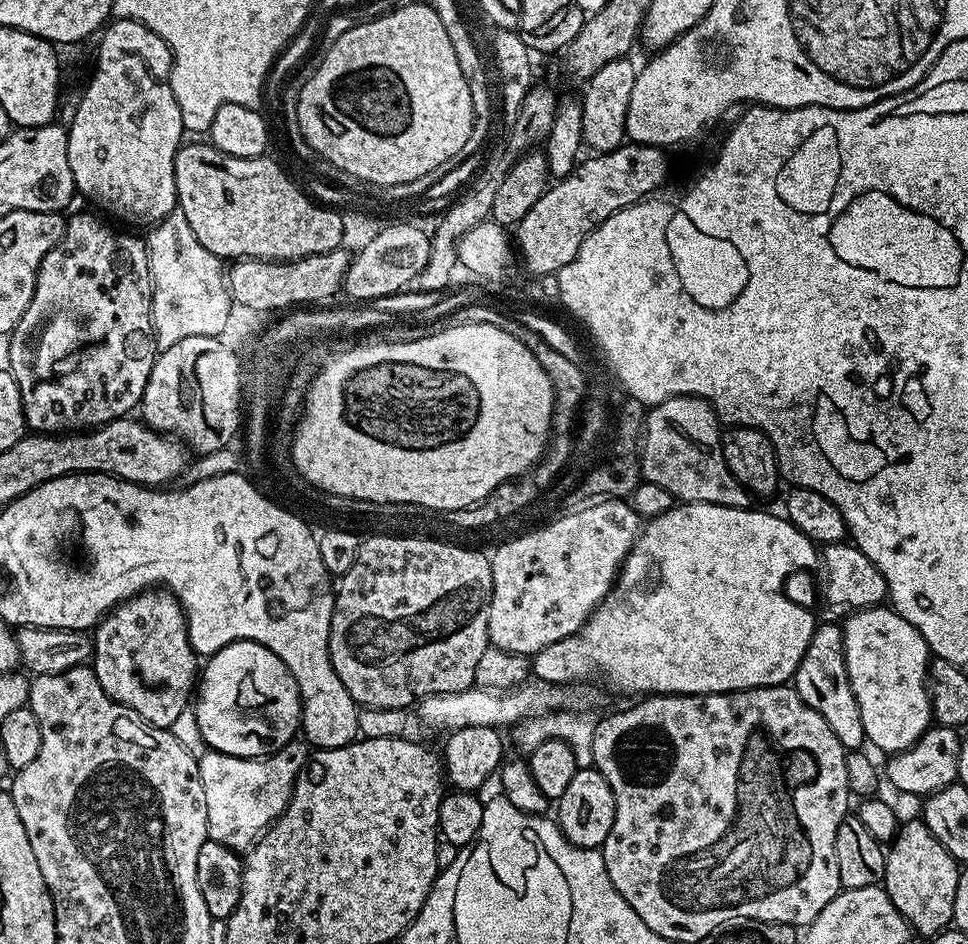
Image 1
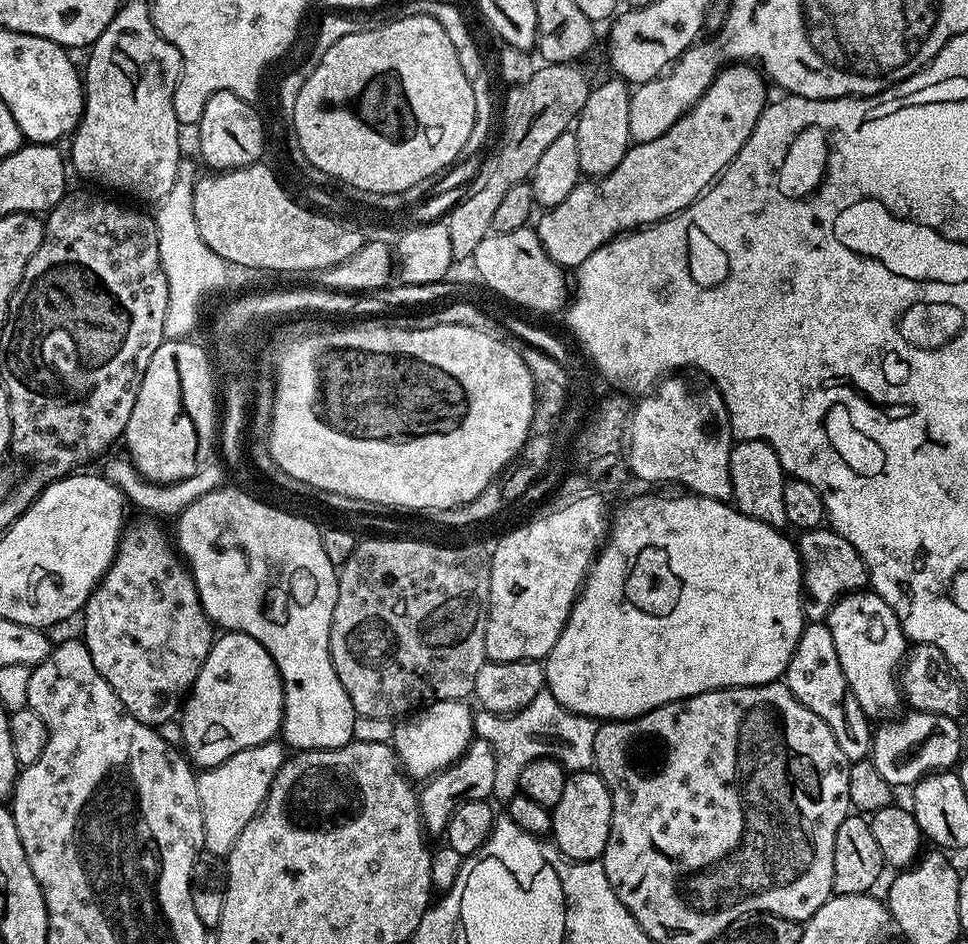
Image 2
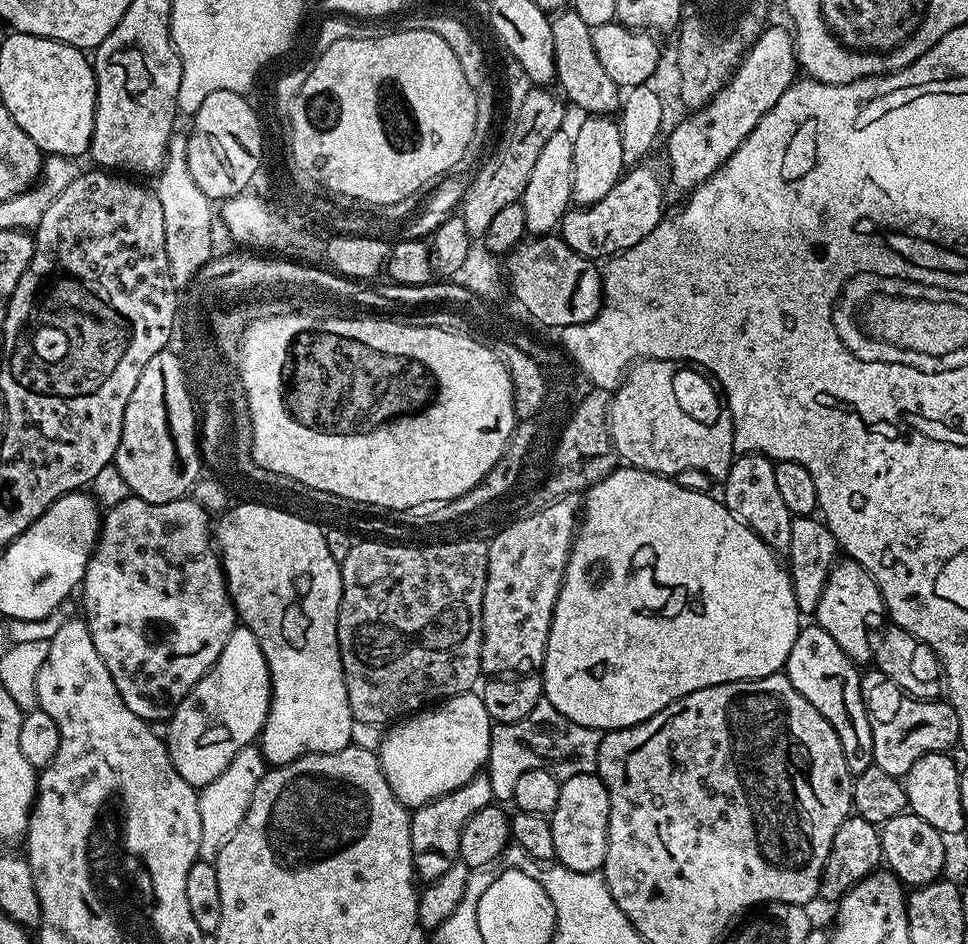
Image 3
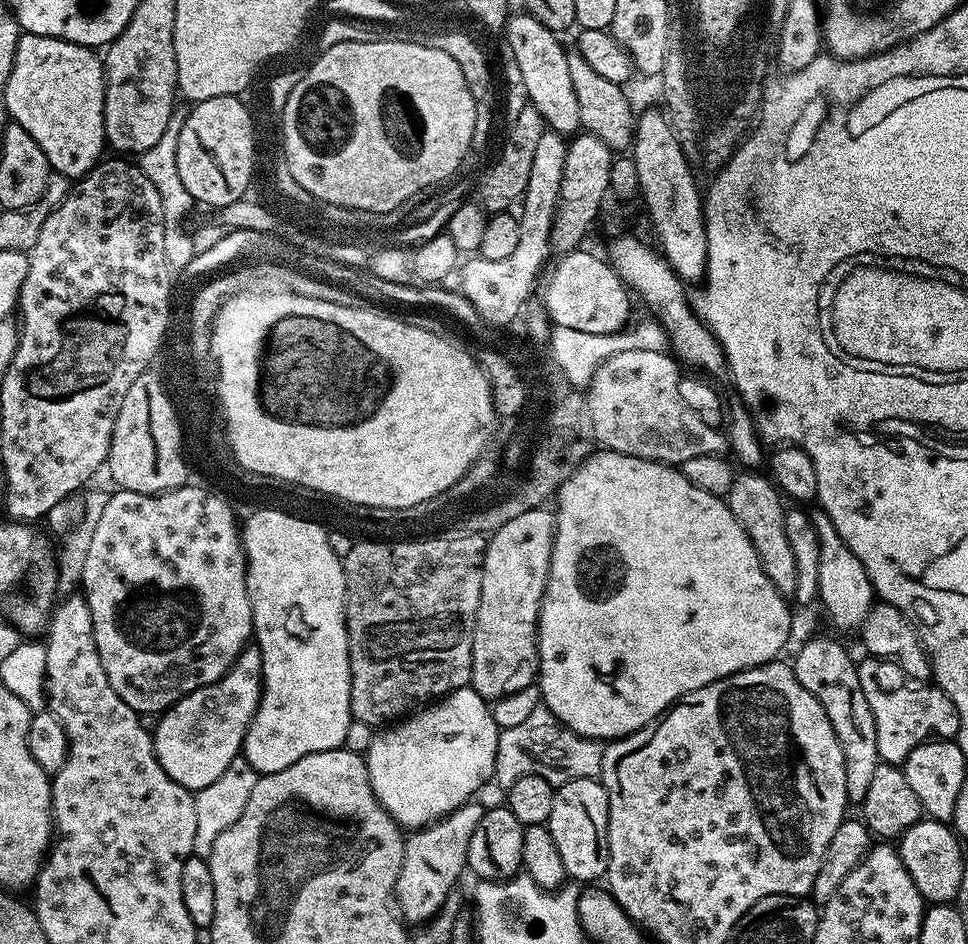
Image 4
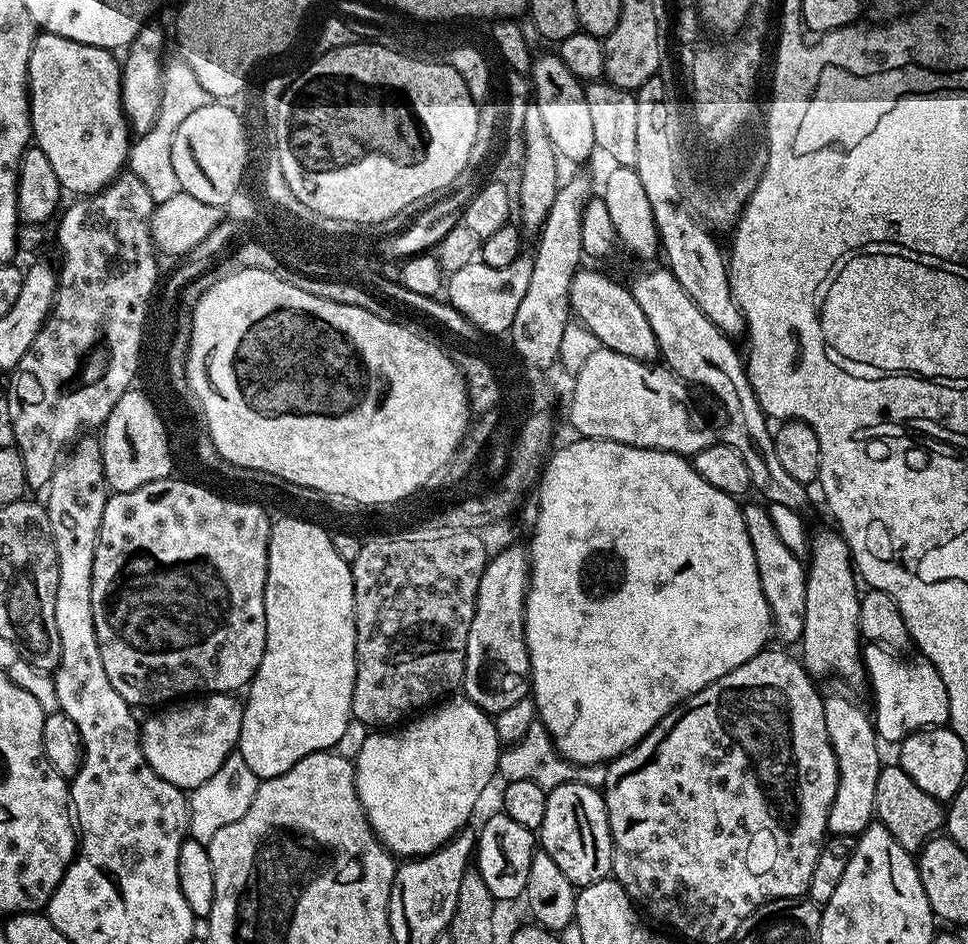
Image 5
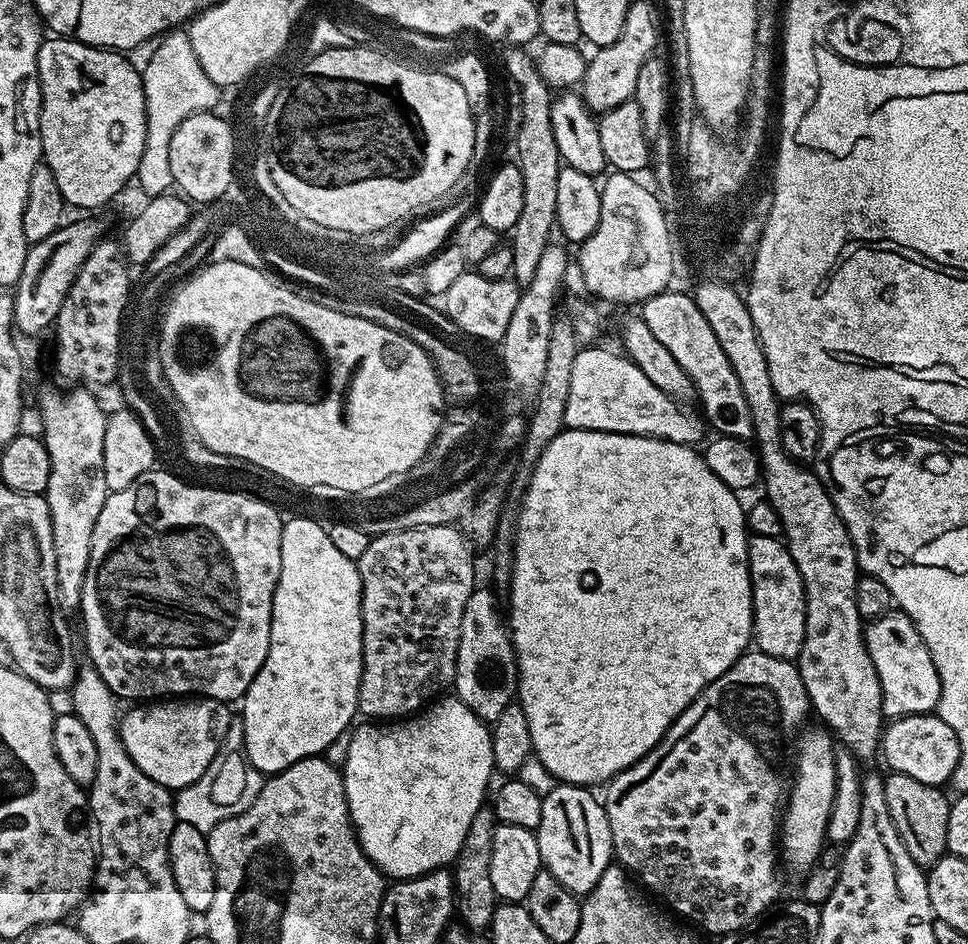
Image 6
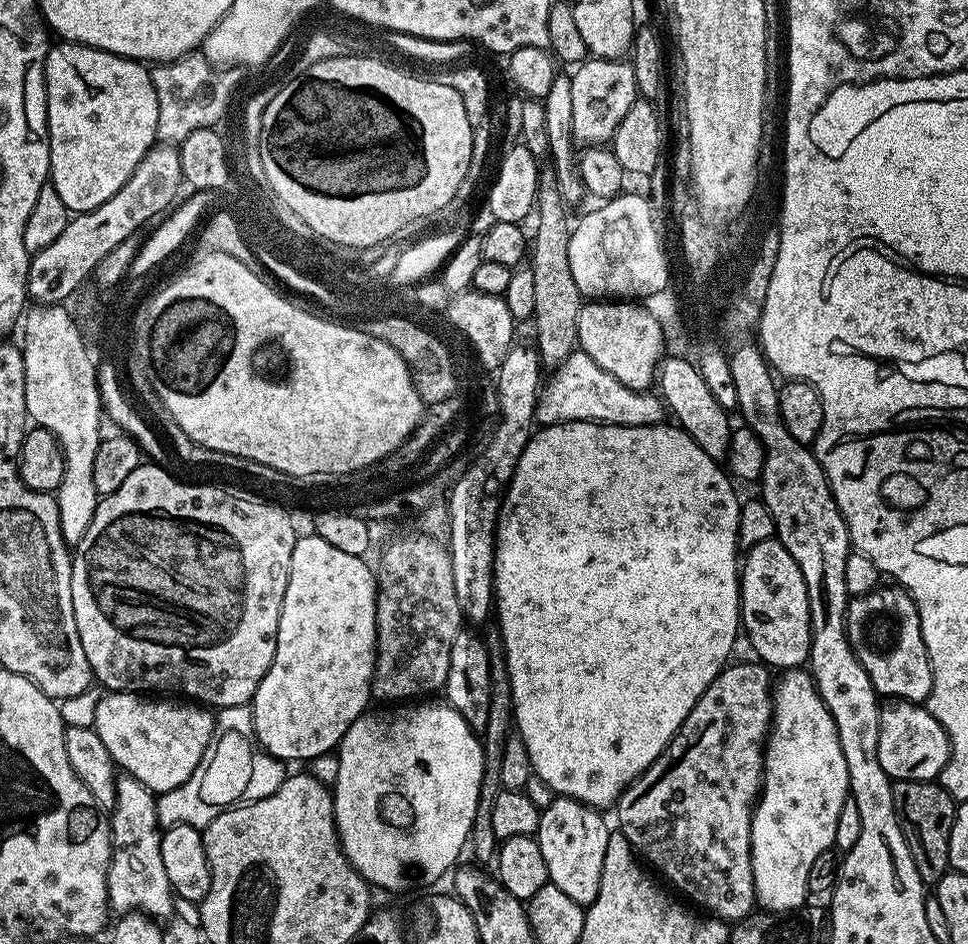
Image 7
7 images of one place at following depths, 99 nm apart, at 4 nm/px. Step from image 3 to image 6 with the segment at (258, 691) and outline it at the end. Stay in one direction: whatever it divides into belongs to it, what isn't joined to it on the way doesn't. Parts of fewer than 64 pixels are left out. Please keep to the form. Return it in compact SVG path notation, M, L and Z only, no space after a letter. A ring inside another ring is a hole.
M209 696L195 698L168 698L163 702L152 702L147 706L132 706L120 717L120 741L126 746L126 754L146 774L146 778L154 778L163 788L179 790L198 782L202 774L214 762L214 754L218 754L220 744L226 738L228 728L234 723L234 716L227 703L222 700L211 700Z

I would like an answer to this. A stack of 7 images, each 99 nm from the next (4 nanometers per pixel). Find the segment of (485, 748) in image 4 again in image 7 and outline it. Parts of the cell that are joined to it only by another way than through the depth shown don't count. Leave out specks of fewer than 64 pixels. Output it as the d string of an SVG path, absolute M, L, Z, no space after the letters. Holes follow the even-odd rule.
M408 702L403 706L393 707L396 708L393 712L365 711L364 715L359 716L346 730L338 745L338 778L334 785L332 805L336 811L336 832L340 835L340 844L348 861L369 885L376 887L377 884L378 887L389 888L392 892L406 887L407 884L432 884L435 880L442 879L444 875L447 877L457 867L456 859L459 858L460 851L463 848L465 851L469 843L474 814L478 810L478 798L484 777L484 745L481 737L473 732L466 718L462 718L462 714L458 714L458 710L454 710L446 702L428 703L432 702Z

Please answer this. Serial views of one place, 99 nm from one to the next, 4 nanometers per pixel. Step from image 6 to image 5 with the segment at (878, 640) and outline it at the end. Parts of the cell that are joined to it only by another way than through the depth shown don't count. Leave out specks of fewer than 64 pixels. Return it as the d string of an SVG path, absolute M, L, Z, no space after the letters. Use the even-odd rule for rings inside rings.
M869 643L863 645L862 659L867 683L872 683L872 696L876 699L874 723L881 741L889 740L892 746L896 746L923 728L939 728L949 723L950 694L946 694L946 682L942 682L931 662L923 658L900 660L904 658L879 644Z

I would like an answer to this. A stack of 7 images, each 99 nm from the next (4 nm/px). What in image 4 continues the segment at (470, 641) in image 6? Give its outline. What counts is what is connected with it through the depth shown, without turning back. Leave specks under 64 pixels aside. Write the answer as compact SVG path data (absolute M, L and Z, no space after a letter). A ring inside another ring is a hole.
M541 506L518 514L487 537L482 562L482 598L474 622L471 688L489 702L501 700L514 690L526 690L537 683L540 651L536 627L540 621L540 603L546 590L552 536L556 532L553 509Z

